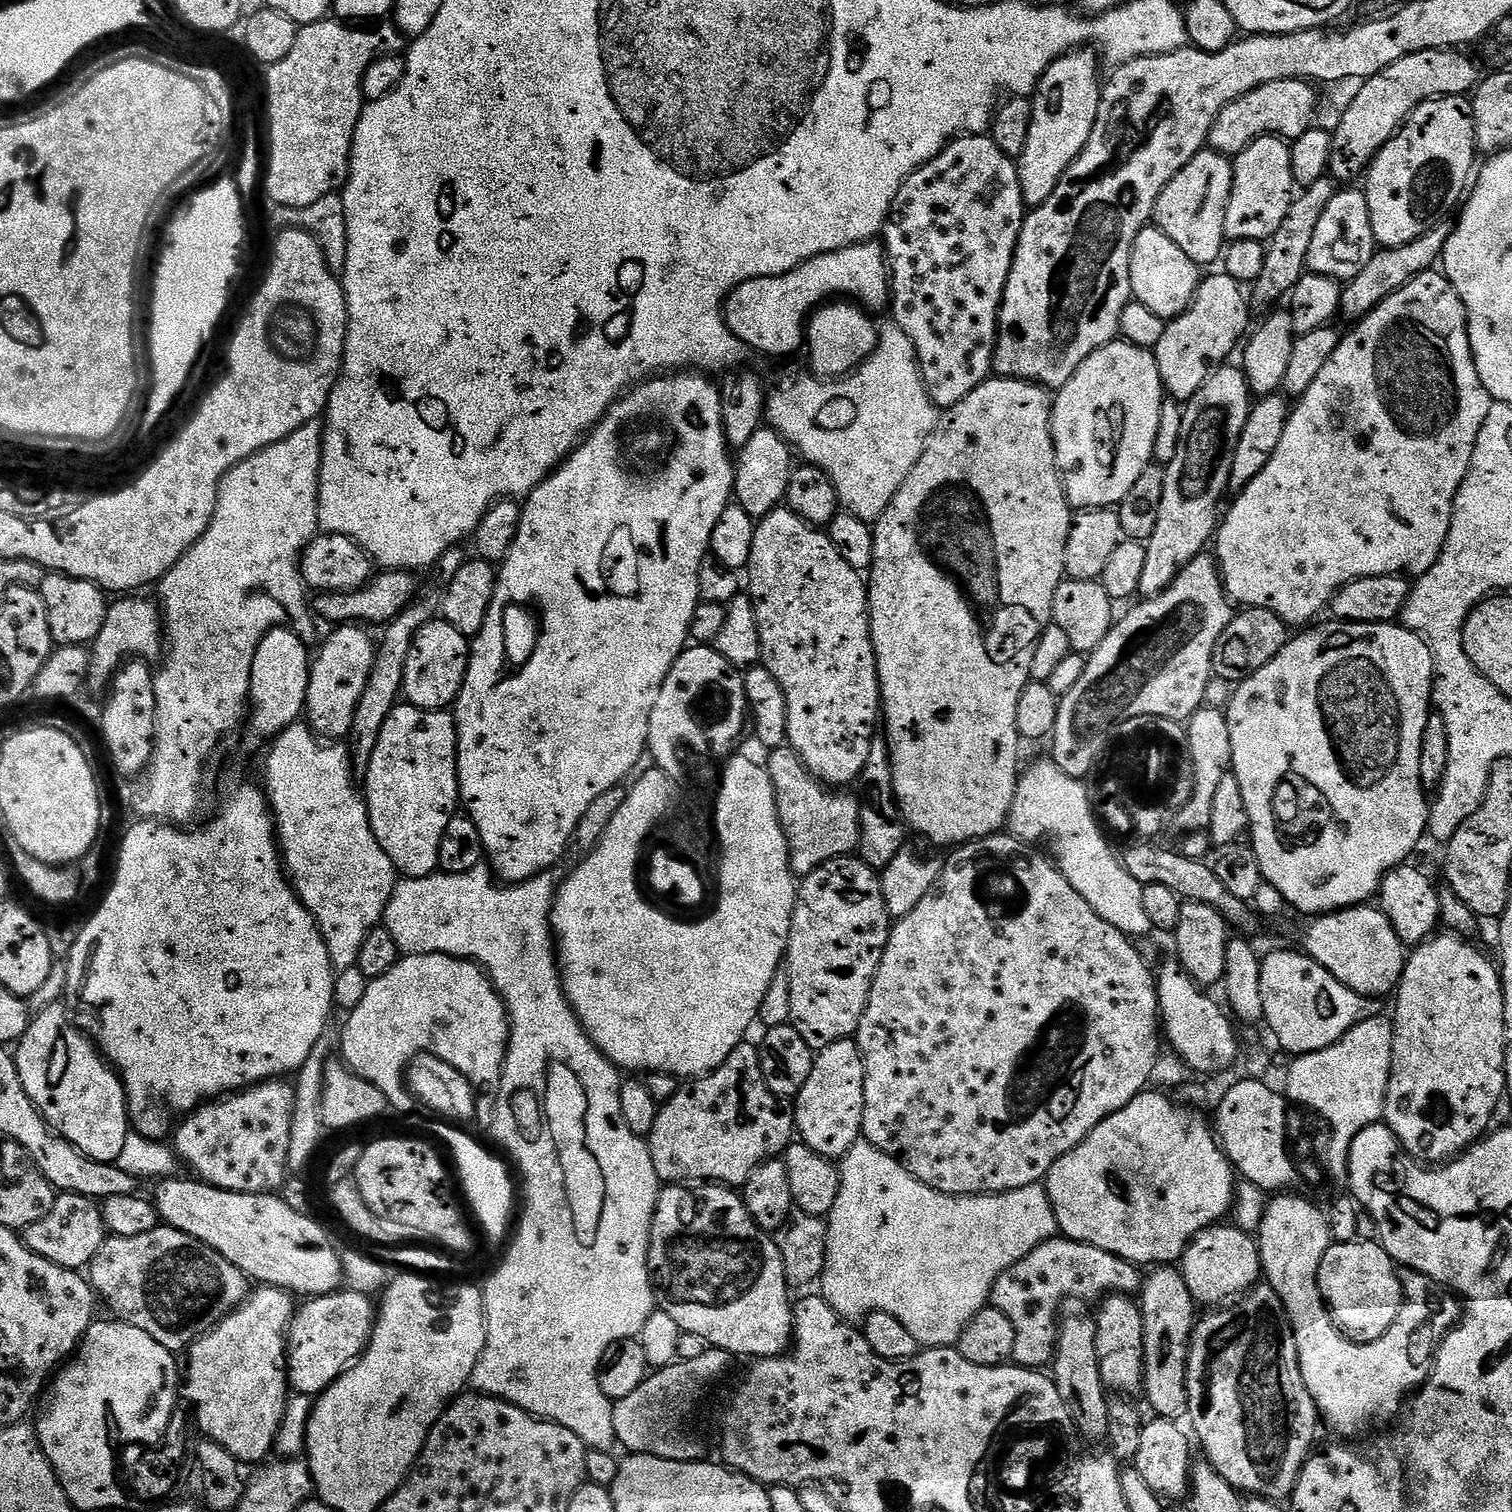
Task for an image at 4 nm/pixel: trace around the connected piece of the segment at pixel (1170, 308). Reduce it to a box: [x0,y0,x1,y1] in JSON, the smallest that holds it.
[1130,226,1201,322]

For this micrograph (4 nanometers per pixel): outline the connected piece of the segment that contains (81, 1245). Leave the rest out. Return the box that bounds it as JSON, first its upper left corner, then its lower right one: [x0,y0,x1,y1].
[22,1192,106,1270]

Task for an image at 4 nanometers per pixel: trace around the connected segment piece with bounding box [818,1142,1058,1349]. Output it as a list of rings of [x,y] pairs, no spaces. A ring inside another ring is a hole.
[[[857,1142],[839,1161],[838,1167],[840,1169],[840,1189],[838,1190],[838,1198],[834,1198],[834,1206],[826,1217],[828,1236],[825,1246],[824,1272],[821,1273],[818,1281],[819,1291],[824,1300],[843,1320],[860,1322],[872,1312],[885,1312],[898,1318],[898,1322],[902,1322],[902,1326],[906,1326],[906,1330],[910,1330],[910,1334],[914,1334],[914,1338],[925,1349],[950,1348],[959,1345],[962,1330],[966,1330],[968,1323],[982,1309],[989,1307],[992,1299],[992,1288],[995,1287],[1000,1276],[1006,1270],[1010,1270],[1010,1266],[1014,1266],[1022,1258],[1026,1258],[1026,1254],[1030,1254],[1030,1250],[1034,1250],[1042,1242],[1053,1239],[1058,1232],[1056,1215],[1048,1200],[1047,1187],[1043,1183],[1022,1186],[1018,1190],[997,1192],[986,1196],[942,1194],[938,1190],[918,1182],[918,1178],[914,1178],[914,1174],[906,1171],[893,1156],[887,1156],[885,1152],[867,1142]]]

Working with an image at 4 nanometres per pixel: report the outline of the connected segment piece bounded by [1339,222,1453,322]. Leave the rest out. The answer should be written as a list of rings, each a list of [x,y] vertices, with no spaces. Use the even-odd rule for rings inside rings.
[[[1441,222],[1434,225],[1426,234],[1414,238],[1414,242],[1406,242],[1406,246],[1381,247],[1353,280],[1343,285],[1344,293],[1340,299],[1339,315],[1352,320],[1351,322],[1359,322],[1369,316],[1386,298],[1390,298],[1390,294],[1402,290],[1402,286],[1409,284],[1415,276],[1433,271],[1441,263],[1444,247],[1452,230],[1451,223]]]

